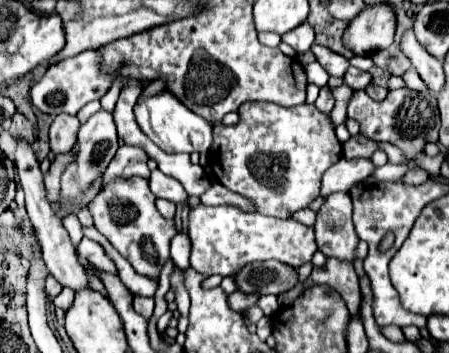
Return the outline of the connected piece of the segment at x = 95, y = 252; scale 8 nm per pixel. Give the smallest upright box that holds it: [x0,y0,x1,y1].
[76,238,116,274]

